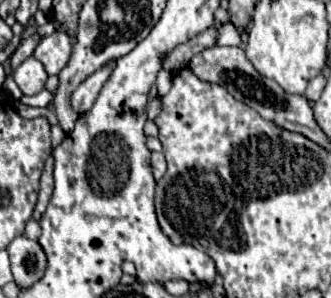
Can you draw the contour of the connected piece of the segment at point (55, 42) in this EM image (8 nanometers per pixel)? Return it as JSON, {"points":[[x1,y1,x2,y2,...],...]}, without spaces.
{"points":[[55,32,37,44,33,56,45,66,47,74,59,74,71,56,71,38,65,32]]}

